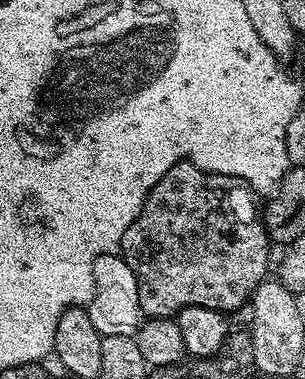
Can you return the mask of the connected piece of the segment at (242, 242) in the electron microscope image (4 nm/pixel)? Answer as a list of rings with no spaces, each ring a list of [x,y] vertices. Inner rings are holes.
[[[190,162],[175,164],[163,174],[162,178],[157,182],[157,186],[153,186],[153,190],[149,190],[149,194],[137,214],[137,218],[129,226],[129,230],[125,230],[121,245],[121,255],[125,262],[129,264],[129,269],[133,270],[133,274],[136,275],[140,310],[144,317],[174,318],[179,315],[179,311],[182,308],[188,308],[189,306],[208,308],[210,312],[231,314],[234,308],[239,308],[242,304],[244,307],[248,303],[249,297],[256,286],[261,281],[268,279],[269,272],[267,272],[267,267],[271,264],[271,249],[273,249],[273,243],[267,234],[264,224],[264,217],[261,215],[260,205],[255,205],[255,200],[257,200],[256,193],[252,192],[236,176],[222,176],[216,172],[206,172]]]

